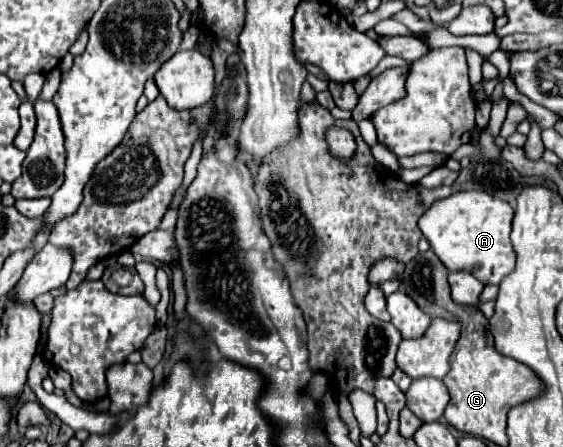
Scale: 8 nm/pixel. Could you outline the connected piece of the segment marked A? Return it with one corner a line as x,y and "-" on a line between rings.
468,190
437,200
421,216
419,228
447,270
465,270
479,278
479,282
497,286
507,274
511,274
517,260
509,240
511,220
513,208
507,202
493,198
483,190

